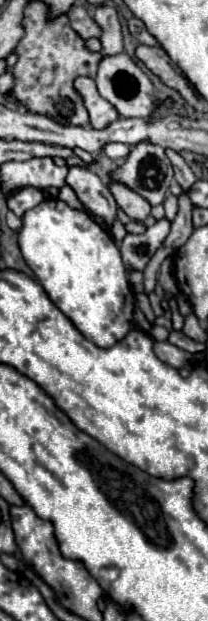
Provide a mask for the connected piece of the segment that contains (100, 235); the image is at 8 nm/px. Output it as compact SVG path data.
M59 198L43 200L25 212L23 228L19 230L19 246L51 302L87 340L109 348L131 330L135 294L121 252L111 236L85 216L85 212L69 208Z

